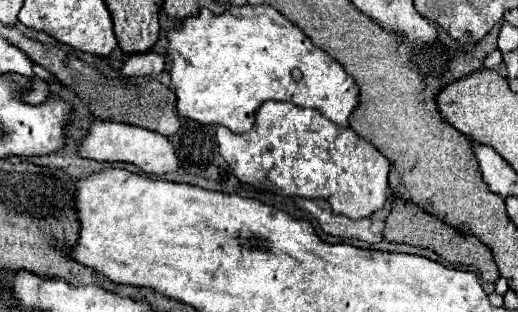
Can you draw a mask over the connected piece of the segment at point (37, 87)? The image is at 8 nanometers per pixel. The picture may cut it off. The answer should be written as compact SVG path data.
M38 78L38 82L34 82L34 90L30 92L30 96L26 96L26 102L30 102L30 104L40 104L42 100L46 100L46 96L50 96L48 84Z

